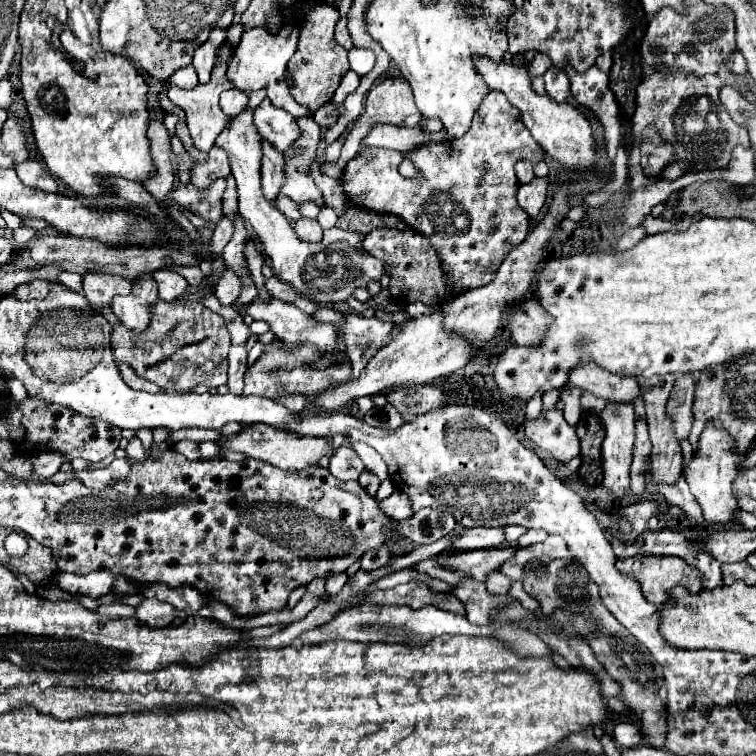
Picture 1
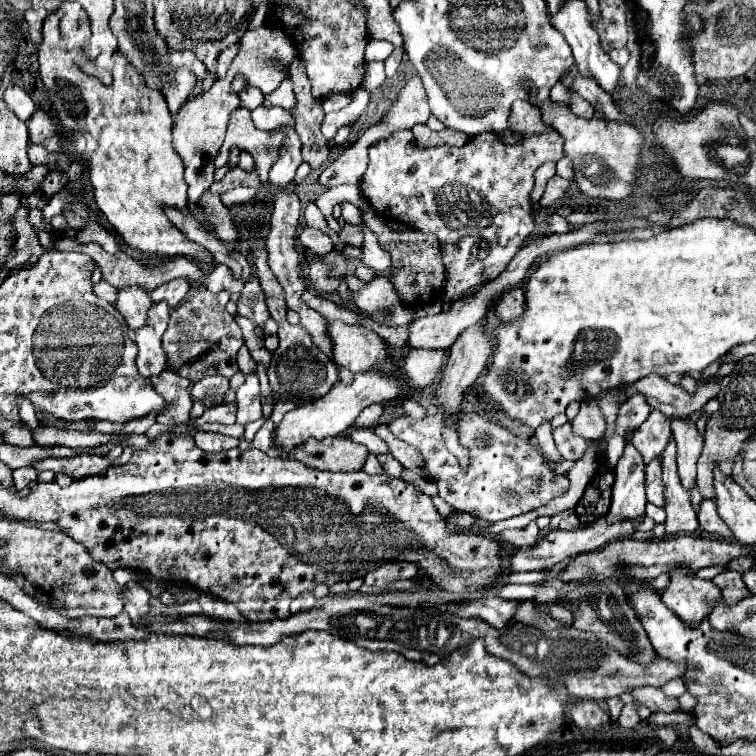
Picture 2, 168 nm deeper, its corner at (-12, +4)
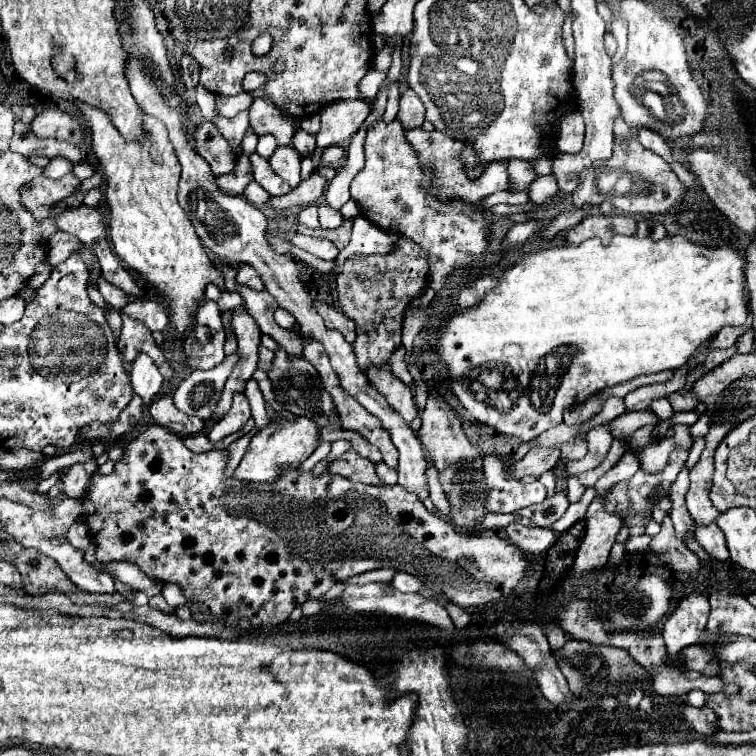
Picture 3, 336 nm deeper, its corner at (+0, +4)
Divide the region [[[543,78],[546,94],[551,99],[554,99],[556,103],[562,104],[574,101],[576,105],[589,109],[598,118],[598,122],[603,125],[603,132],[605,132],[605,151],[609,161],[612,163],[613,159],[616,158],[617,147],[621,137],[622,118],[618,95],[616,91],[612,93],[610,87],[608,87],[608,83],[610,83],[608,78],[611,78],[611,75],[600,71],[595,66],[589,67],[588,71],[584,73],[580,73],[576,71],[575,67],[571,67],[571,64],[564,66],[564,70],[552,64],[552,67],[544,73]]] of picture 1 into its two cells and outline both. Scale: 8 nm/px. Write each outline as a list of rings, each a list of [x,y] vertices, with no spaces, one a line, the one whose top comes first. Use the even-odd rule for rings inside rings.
[[[552,64],[552,67],[544,73],[546,94],[556,103],[567,103],[573,101],[571,85],[566,72]]]
[[[571,64],[564,66],[563,71],[566,72],[566,76],[570,81],[574,103],[582,108],[589,109],[598,118],[598,122],[603,125],[603,132],[605,132],[605,151],[607,152],[609,161],[612,163],[613,159],[616,158],[617,147],[621,137],[622,118],[618,95],[616,91],[612,93],[610,87],[608,87],[608,83],[610,83],[608,78],[611,78],[611,75],[600,71],[595,66],[589,67],[588,71],[584,73],[580,73],[576,71],[575,67],[571,67]]]

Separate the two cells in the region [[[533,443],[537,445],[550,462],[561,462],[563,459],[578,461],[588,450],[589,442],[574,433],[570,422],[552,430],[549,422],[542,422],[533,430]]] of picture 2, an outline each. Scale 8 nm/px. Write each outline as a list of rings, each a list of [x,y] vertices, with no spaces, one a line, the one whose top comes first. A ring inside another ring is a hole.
[[[542,422],[536,430],[533,430],[533,443],[541,450],[545,459],[556,463],[562,461],[562,456],[556,449],[549,422]]]
[[[570,422],[561,427],[556,427],[553,430],[553,439],[557,451],[562,456],[562,460],[568,459],[574,462],[585,455],[590,444],[584,437],[580,437],[574,433]]]

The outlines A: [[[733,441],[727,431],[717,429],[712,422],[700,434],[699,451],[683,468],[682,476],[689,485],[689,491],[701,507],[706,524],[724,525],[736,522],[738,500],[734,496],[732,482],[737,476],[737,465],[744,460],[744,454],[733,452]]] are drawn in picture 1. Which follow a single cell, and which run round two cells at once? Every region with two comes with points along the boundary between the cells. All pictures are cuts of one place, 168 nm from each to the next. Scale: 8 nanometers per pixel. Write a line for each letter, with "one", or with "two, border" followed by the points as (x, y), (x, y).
A: one

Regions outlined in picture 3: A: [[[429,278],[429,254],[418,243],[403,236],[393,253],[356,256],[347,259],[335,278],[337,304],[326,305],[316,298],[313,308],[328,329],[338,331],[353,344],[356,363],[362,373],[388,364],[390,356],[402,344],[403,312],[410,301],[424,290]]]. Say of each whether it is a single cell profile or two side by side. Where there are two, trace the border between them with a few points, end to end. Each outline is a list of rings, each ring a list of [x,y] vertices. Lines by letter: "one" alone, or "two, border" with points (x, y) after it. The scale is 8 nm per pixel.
A: two, border (340, 311), (354, 323), (356, 336), (353, 343)

